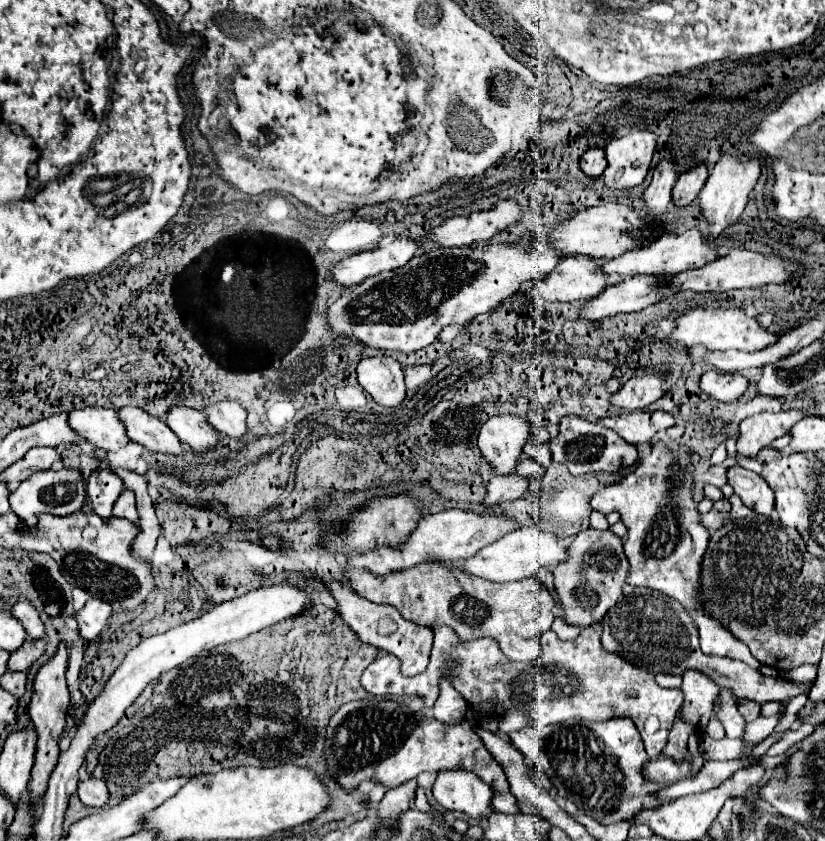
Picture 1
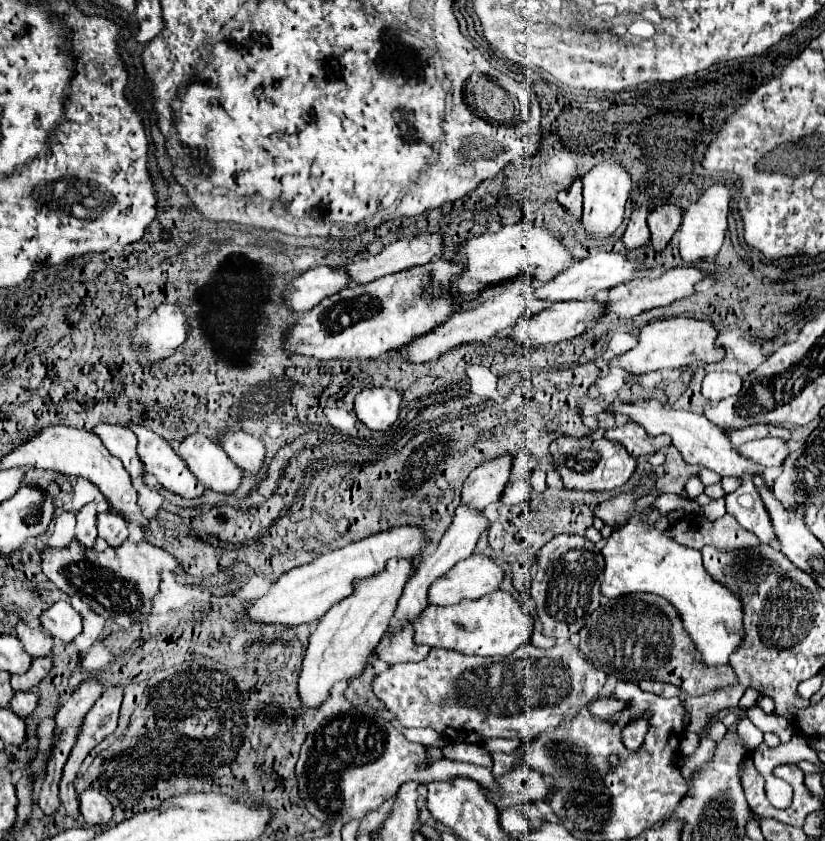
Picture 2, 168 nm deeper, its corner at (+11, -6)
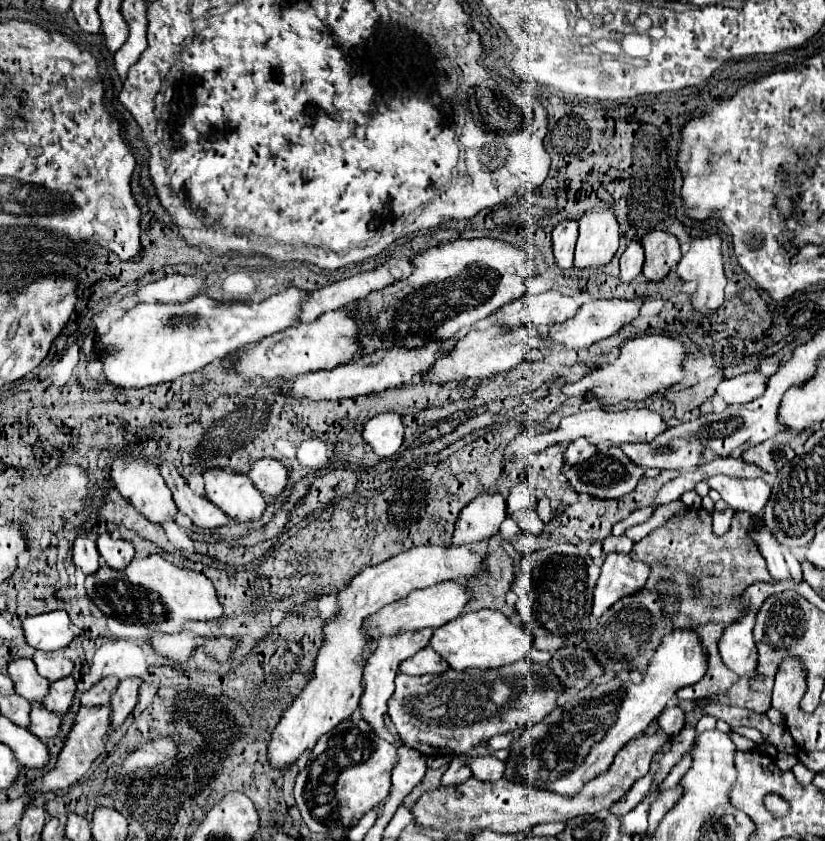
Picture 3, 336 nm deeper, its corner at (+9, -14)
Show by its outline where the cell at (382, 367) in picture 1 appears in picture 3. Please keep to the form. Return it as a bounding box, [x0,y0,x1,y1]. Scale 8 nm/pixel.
[363,412,403,456]

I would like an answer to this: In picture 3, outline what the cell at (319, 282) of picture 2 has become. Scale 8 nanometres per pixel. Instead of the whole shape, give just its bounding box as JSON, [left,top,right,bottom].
[101,286,307,388]

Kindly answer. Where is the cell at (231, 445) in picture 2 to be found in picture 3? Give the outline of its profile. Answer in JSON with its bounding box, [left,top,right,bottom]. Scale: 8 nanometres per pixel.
[247,458,287,498]

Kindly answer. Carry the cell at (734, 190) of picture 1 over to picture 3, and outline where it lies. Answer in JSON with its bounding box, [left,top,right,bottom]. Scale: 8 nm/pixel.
[677,234,727,314]

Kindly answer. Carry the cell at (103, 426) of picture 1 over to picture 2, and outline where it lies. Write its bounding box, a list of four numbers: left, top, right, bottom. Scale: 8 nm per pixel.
[93,424,145,482]

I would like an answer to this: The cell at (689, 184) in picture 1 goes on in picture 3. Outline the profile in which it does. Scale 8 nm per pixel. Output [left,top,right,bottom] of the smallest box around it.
[641,230,681,280]

